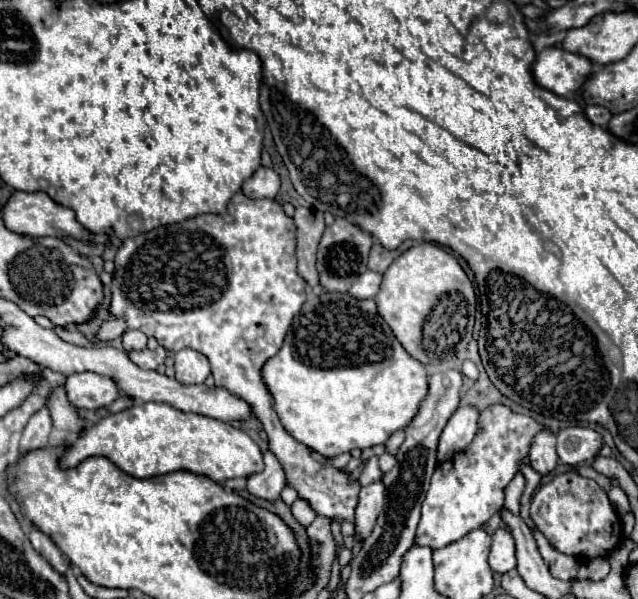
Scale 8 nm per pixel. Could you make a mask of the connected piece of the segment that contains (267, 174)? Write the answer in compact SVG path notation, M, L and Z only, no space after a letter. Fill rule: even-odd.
M258 167L250 179L242 185L242 193L250 199L274 199L280 189L280 177L274 169Z

